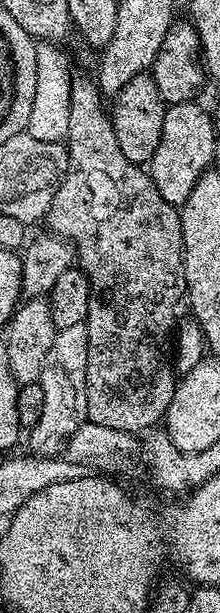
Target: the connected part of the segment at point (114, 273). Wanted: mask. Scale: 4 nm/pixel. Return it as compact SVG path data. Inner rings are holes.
M92 74L73 76L67 133L69 172L51 201L47 224L53 235L72 244L76 262L87 273L91 285L91 305L84 321L89 338L87 420L95 425L107 425L107 429L145 433L164 420L179 378L175 370L177 306L180 303L182 306L186 294L181 216L178 208L163 201L148 170L123 157L106 100Z

